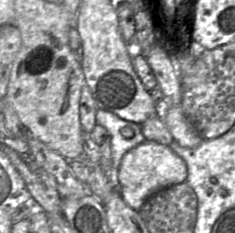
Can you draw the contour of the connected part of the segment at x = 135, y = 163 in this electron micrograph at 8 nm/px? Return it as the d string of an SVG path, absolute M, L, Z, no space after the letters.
M145 140L123 156L118 174L119 192L123 200L129 207L139 212L149 197L159 190L185 183L187 166L185 161L171 150L170 146Z

